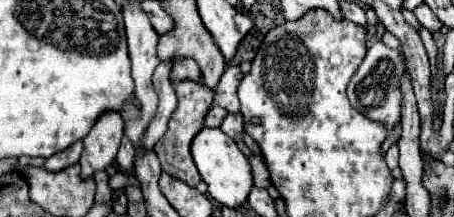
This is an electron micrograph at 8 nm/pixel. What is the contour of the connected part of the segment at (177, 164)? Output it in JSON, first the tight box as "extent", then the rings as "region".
{"extent":[156,80,214,188],"region":[[[194,80],[174,82],[174,88],[176,88],[176,94],[178,94],[178,108],[176,108],[174,116],[170,118],[168,134],[156,144],[156,154],[158,154],[162,170],[166,174],[170,174],[170,176],[186,182],[188,186],[196,188],[198,182],[200,182],[200,174],[198,174],[198,168],[192,160],[190,144],[192,144],[192,138],[204,128],[204,118],[206,118],[208,110],[212,108],[214,92],[210,88],[206,88],[202,82],[194,82]]]}

